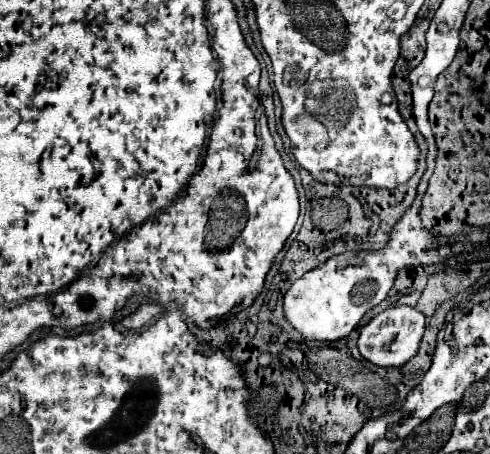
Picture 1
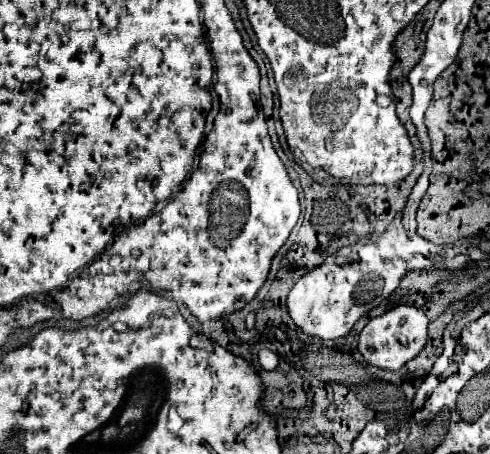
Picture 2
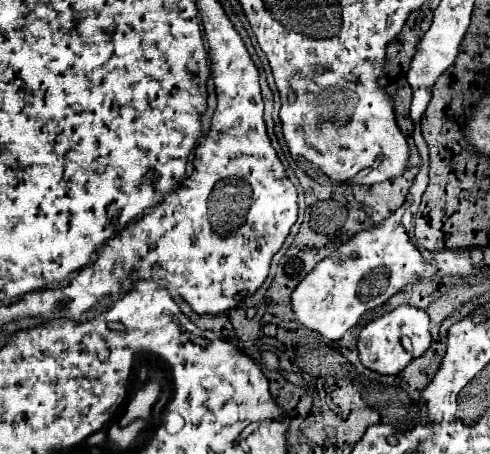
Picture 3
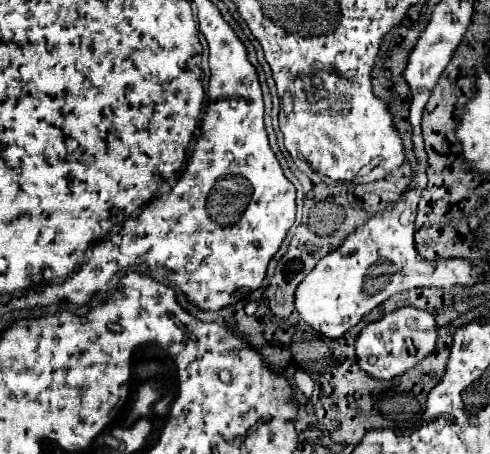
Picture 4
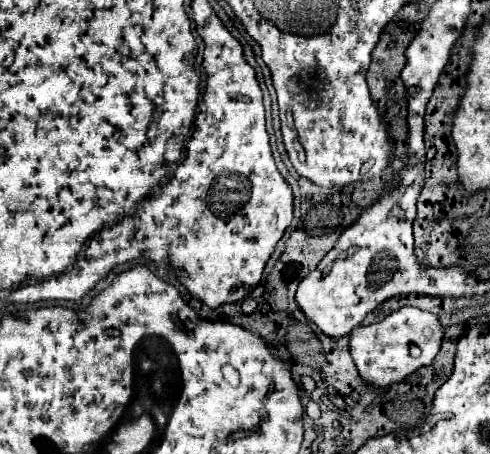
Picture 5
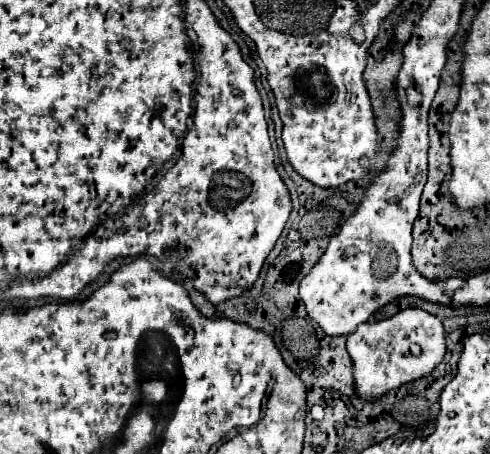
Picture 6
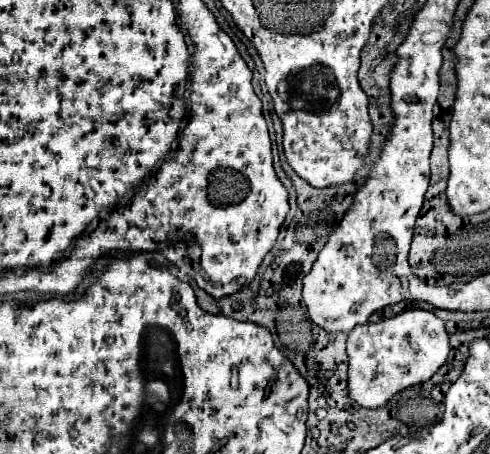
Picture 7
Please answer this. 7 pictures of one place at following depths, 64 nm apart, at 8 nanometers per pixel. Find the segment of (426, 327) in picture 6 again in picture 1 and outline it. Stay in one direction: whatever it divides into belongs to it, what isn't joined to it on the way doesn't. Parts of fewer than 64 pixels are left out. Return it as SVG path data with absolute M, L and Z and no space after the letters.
M396 306L396 308L388 308L384 312L380 312L378 316L374 316L362 330L360 330L360 338L358 338L358 350L360 354L376 364L376 366L404 366L412 356L416 356L418 348L420 348L420 340L424 336L426 330L426 316L412 308L412 306Z

